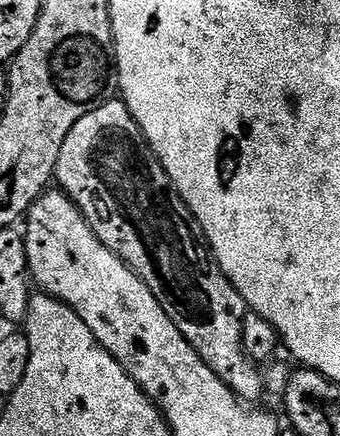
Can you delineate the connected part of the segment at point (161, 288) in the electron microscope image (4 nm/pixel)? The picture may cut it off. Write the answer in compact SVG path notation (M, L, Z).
M106 101L95 111L83 115L83 119L71 127L67 139L63 139L63 151L59 151L55 181L61 184L58 185L60 192L67 194L77 204L77 210L87 219L99 243L123 259L123 263L132 267L135 275L139 275L139 279L151 287L171 323L179 327L203 363L207 363L207 367L211 367L211 371L215 371L215 375L219 375L219 379L223 379L223 383L227 383L227 387L231 387L231 391L242 401L260 402L264 394L263 373L250 360L242 342L247 314L245 301L213 260L209 242L201 233L199 223L183 203L179 191L175 191L167 171L163 171L124 101Z

